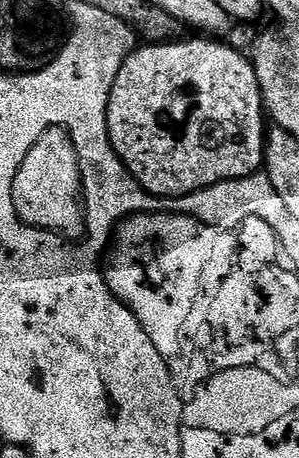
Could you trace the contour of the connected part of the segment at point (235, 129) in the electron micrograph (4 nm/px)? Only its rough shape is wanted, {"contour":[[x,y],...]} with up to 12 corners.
{"contour":[[143,43],[109,95],[135,182],[184,197],[265,165],[250,56]]}

